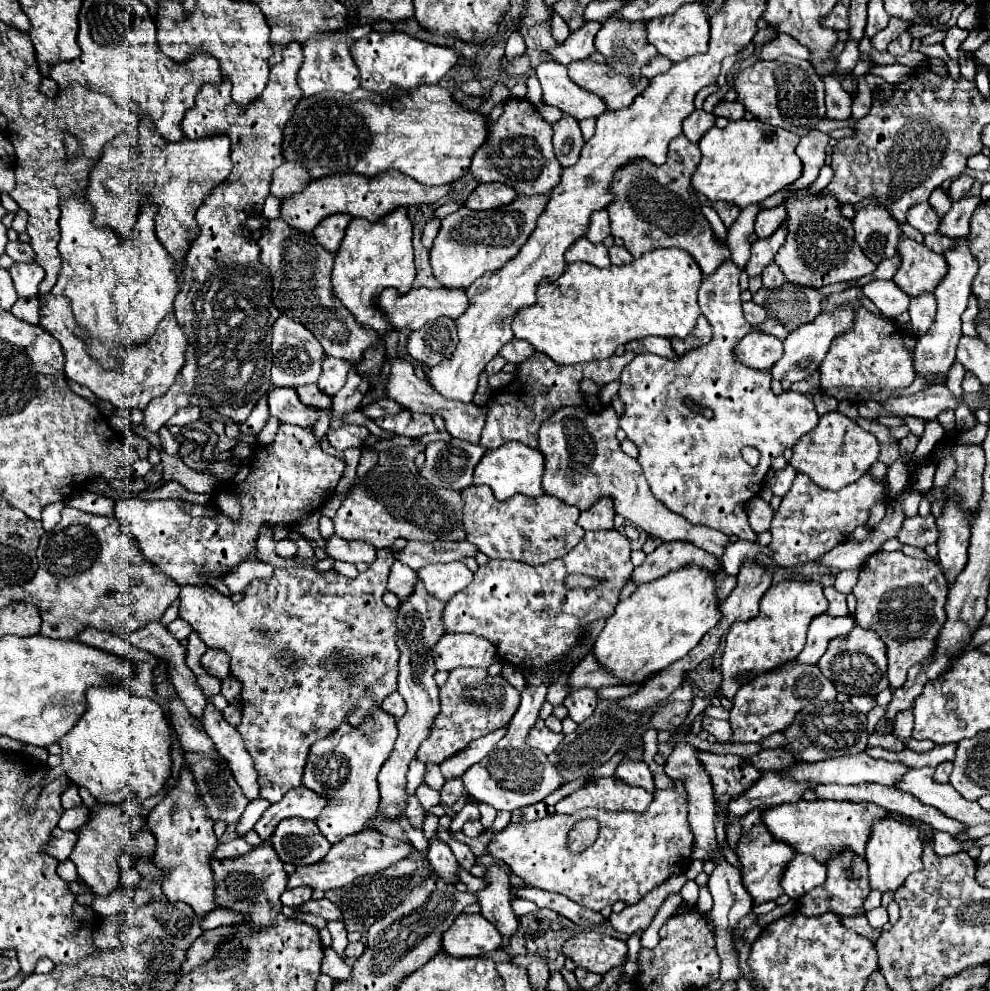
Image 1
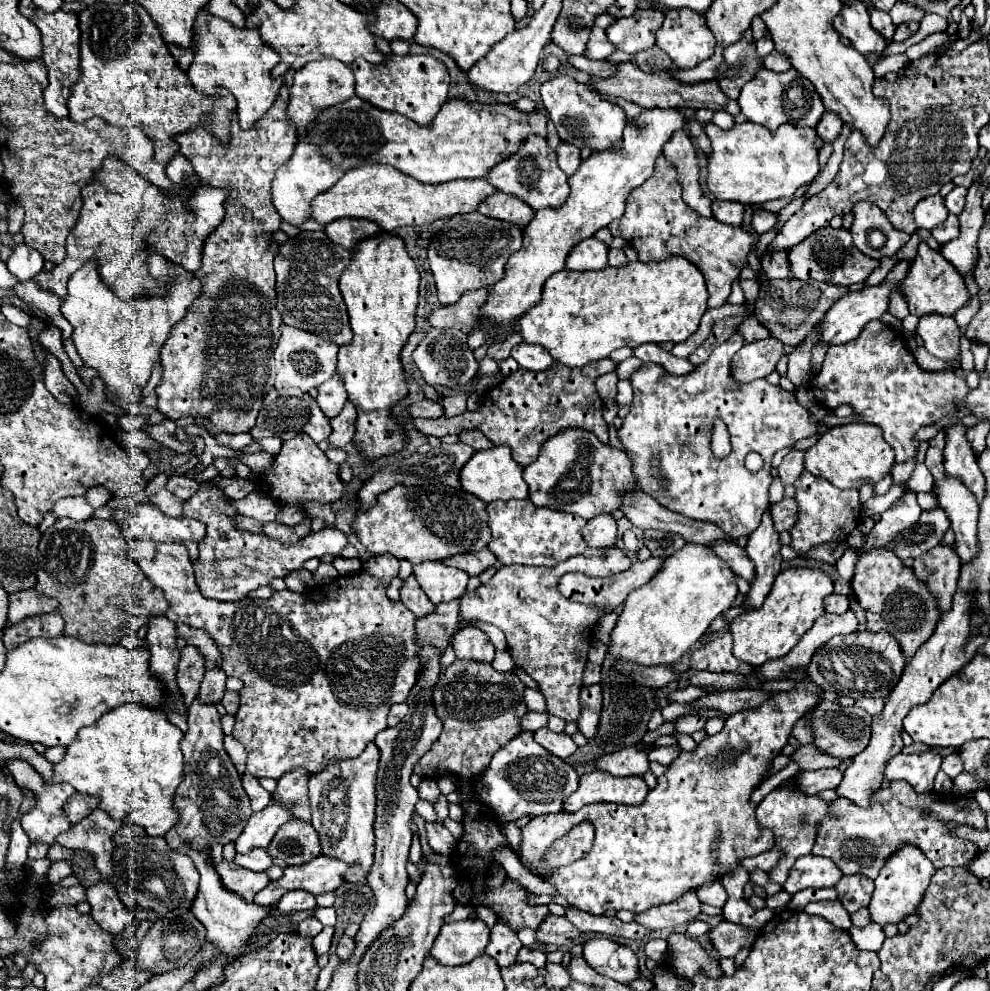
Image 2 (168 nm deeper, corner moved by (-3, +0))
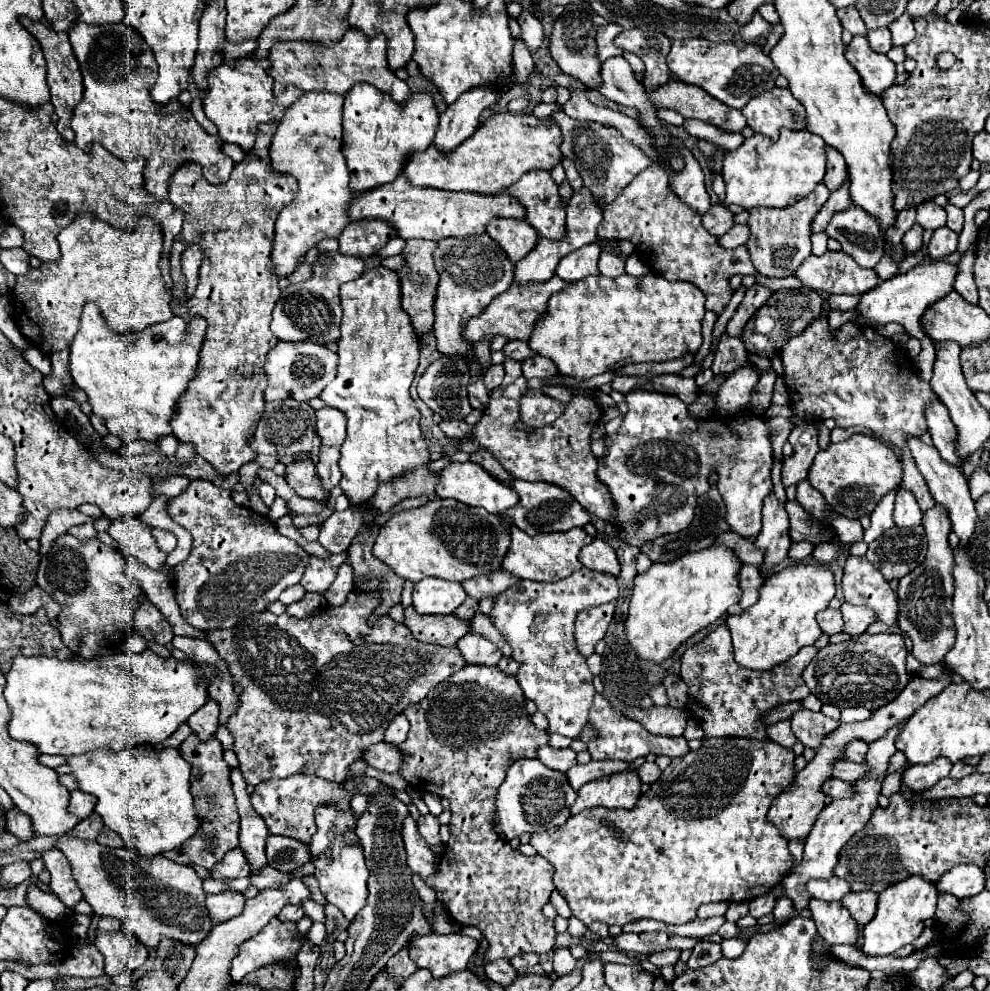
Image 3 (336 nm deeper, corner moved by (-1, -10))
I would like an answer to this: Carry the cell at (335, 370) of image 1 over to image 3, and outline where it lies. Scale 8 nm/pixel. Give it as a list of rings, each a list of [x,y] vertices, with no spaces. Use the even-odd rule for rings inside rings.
[[[330,406],[316,410],[316,432],[324,446],[342,446],[346,438],[346,416]]]

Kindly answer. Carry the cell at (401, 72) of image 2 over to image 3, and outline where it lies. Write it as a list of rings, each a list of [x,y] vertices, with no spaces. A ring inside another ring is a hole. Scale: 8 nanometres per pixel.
[[[356,84],[344,96],[342,128],[342,152],[350,172],[350,190],[360,194],[396,180],[410,156],[432,144],[438,128],[438,112],[432,96],[426,92],[414,94],[406,104],[394,104],[384,92],[378,92],[368,84]]]

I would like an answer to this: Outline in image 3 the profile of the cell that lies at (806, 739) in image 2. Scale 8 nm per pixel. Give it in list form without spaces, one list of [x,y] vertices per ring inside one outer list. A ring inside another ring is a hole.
[[[806,708],[798,710],[792,716],[792,732],[796,734],[798,742],[802,742],[804,746],[810,748],[818,748],[822,738],[828,736],[830,732],[834,732],[838,728],[840,722],[824,716],[822,712],[810,712]]]

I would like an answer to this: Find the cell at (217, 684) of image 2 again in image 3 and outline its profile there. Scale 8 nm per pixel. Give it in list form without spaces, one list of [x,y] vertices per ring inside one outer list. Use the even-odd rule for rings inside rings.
[[[212,700],[208,704],[204,704],[198,712],[194,712],[194,716],[190,716],[188,720],[192,732],[202,740],[208,742],[216,736],[218,730],[218,704],[214,704]]]

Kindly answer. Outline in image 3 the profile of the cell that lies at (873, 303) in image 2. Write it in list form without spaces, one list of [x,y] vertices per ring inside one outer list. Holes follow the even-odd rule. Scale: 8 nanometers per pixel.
[[[942,260],[940,262],[922,262],[922,264],[914,266],[912,270],[908,270],[906,274],[898,274],[890,280],[884,280],[874,290],[862,294],[862,302],[856,308],[856,312],[860,312],[860,316],[864,316],[868,326],[898,322],[906,328],[906,332],[910,336],[916,336],[922,342],[922,352],[916,356],[916,366],[918,366],[916,374],[920,380],[926,380],[926,382],[932,378],[932,366],[934,366],[936,354],[934,354],[932,340],[920,330],[920,318],[934,302],[946,298],[954,290],[954,280],[956,280],[958,272],[960,272],[960,268],[950,262],[942,262]]]

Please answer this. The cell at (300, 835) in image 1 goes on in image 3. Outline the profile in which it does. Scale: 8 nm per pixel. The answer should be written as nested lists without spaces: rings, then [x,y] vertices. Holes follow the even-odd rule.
[[[268,836],[266,840],[266,858],[268,864],[280,872],[294,872],[296,868],[310,862],[310,848],[306,844],[298,844],[298,840]]]

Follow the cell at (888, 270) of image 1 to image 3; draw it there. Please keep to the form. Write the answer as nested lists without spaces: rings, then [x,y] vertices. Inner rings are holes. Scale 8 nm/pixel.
[[[914,224],[906,234],[904,234],[904,238],[902,238],[902,242],[904,242],[904,246],[906,246],[906,250],[910,252],[910,254],[914,254],[920,246],[922,246],[922,226],[920,224]]]

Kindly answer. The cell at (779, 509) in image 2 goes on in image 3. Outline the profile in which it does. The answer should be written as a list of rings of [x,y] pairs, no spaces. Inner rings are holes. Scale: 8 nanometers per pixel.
[[[796,500],[786,502],[786,512],[790,516],[790,538],[792,538],[792,542],[808,540],[816,546],[824,544],[824,542],[840,542],[838,534],[834,532],[832,526],[816,520]]]

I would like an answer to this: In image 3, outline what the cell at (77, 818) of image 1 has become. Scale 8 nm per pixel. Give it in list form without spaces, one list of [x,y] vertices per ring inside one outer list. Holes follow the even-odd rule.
[[[80,790],[70,792],[70,806],[68,806],[68,810],[74,816],[78,816],[80,820],[88,818],[92,814],[94,806],[96,806],[96,798],[92,794],[86,794],[86,792],[80,792]]]

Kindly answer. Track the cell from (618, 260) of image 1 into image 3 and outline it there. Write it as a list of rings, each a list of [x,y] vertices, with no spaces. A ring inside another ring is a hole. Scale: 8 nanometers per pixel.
[[[602,250],[598,268],[600,268],[600,274],[604,274],[604,276],[620,276],[620,274],[624,274],[624,260],[610,250]]]

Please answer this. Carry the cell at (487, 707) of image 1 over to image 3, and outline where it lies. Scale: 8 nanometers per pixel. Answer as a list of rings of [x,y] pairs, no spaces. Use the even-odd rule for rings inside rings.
[[[466,664],[462,670],[458,670],[454,676],[450,676],[448,680],[444,680],[442,684],[438,684],[436,688],[432,688],[428,692],[428,696],[418,702],[418,704],[412,704],[410,708],[406,708],[404,716],[408,718],[410,722],[410,732],[408,732],[408,738],[398,746],[398,750],[402,752],[402,768],[400,768],[400,776],[416,790],[420,792],[432,792],[432,794],[438,794],[442,798],[448,798],[450,800],[450,810],[452,810],[452,818],[450,818],[450,840],[448,844],[444,846],[444,854],[440,856],[440,866],[436,870],[434,876],[428,876],[428,880],[424,880],[434,892],[436,892],[436,900],[444,904],[448,916],[458,922],[460,926],[476,926],[484,938],[488,940],[488,950],[484,952],[484,964],[486,962],[494,962],[498,958],[512,958],[516,954],[524,954],[524,952],[536,952],[536,954],[546,954],[554,948],[554,922],[548,920],[544,914],[542,914],[542,906],[548,902],[552,890],[554,890],[554,884],[552,884],[552,876],[554,876],[554,868],[550,868],[550,864],[546,864],[546,860],[542,860],[542,856],[524,856],[522,852],[516,852],[512,850],[512,846],[504,840],[498,838],[498,834],[494,832],[494,814],[496,814],[496,792],[500,788],[500,784],[504,782],[504,776],[506,776],[506,770],[512,766],[512,762],[520,760],[520,758],[536,758],[536,750],[540,746],[546,746],[550,736],[546,730],[538,730],[532,722],[530,722],[530,716],[526,712],[526,700],[524,700],[524,694],[522,694],[522,688],[518,684],[518,680],[514,676],[508,676],[504,674],[502,670],[498,670],[498,666],[470,666]]]

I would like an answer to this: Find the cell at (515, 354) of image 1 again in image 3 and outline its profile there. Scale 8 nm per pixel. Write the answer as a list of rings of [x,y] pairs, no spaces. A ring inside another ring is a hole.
[[[536,354],[536,356],[532,356],[532,358],[528,358],[528,360],[522,362],[522,372],[524,372],[524,378],[526,380],[530,380],[530,378],[544,380],[544,378],[556,376],[558,374],[558,368],[554,366],[552,360]]]

